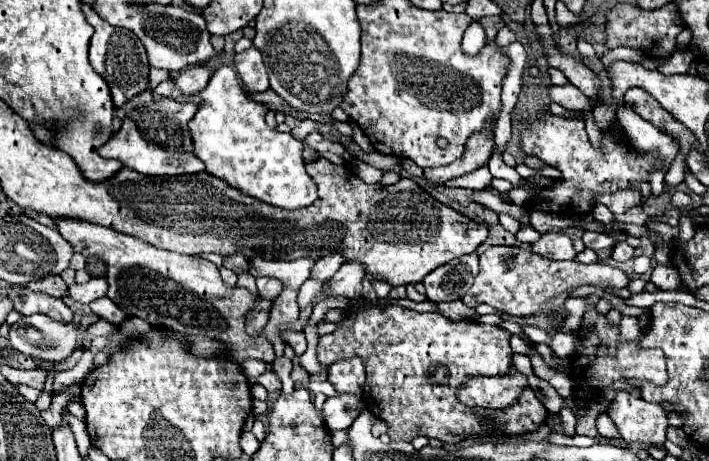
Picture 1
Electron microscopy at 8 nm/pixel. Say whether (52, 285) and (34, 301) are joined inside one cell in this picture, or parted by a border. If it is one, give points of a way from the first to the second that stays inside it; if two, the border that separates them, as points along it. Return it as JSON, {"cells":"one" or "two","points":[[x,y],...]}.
{"cells":"two","points":[[27,285],[27,287],[30,288],[30,290],[45,292],[46,294],[50,294],[50,296],[53,296],[54,298],[62,299]]}

